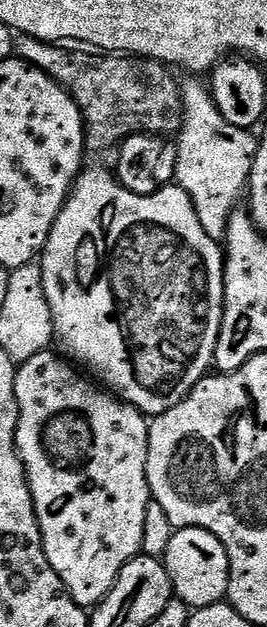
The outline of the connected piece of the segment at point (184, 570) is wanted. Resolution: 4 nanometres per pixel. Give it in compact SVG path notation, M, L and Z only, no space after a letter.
M200 528L172 531L169 546L161 557L171 579L171 591L188 609L208 608L226 597L229 586L229 558L225 546L213 534Z

